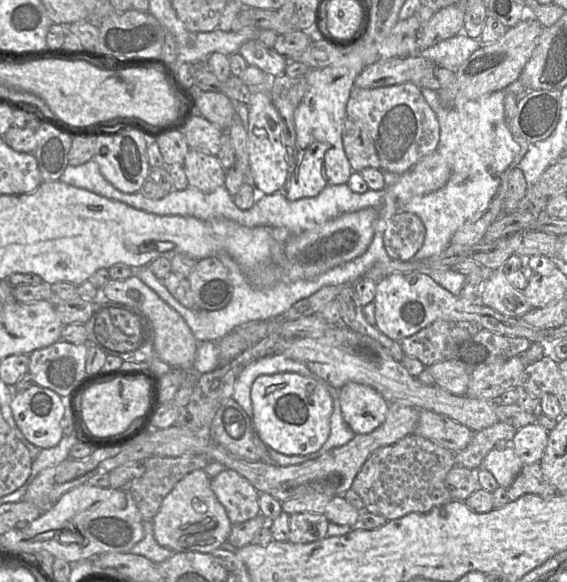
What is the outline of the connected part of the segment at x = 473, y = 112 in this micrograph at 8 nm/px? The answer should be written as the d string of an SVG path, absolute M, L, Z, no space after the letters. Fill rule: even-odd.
M518 79L506 89L469 100L457 108L446 109L440 103L437 91L428 88L420 90L438 119L440 140L437 152L446 160L451 173L441 189L414 197L399 211L416 214L425 226L425 239L412 259L415 261L441 254L449 246L453 234L464 223L478 219L488 209L502 175L520 151L504 119L504 100L509 92L516 95L526 92Z

